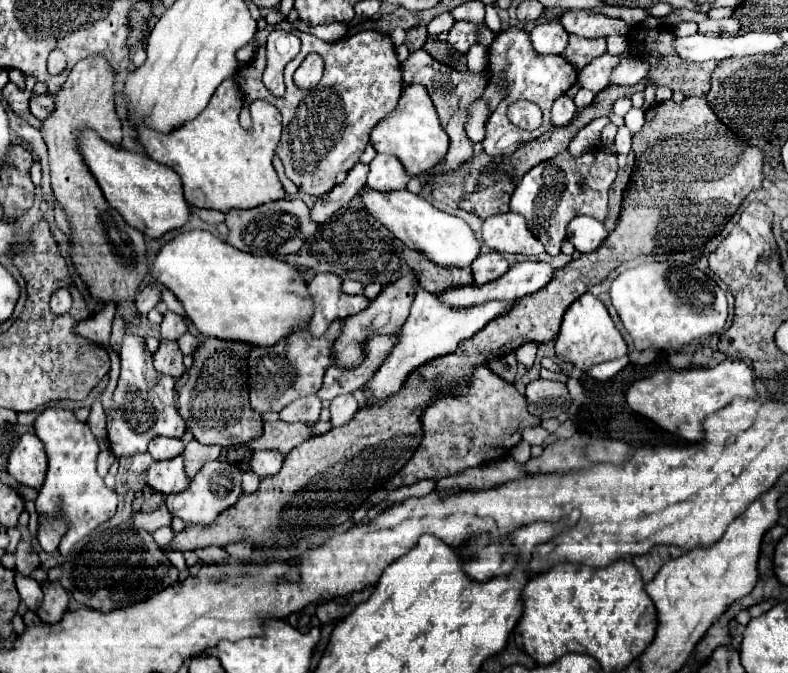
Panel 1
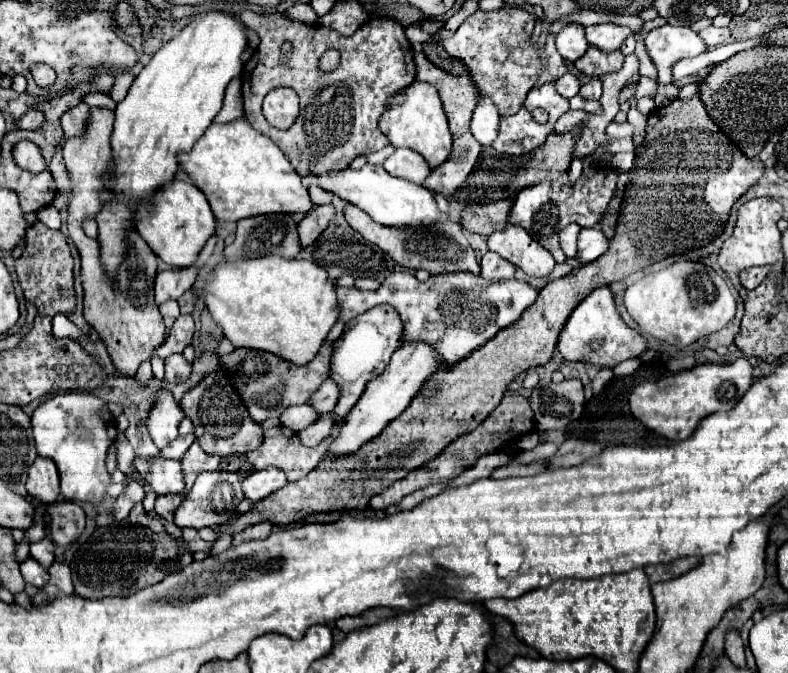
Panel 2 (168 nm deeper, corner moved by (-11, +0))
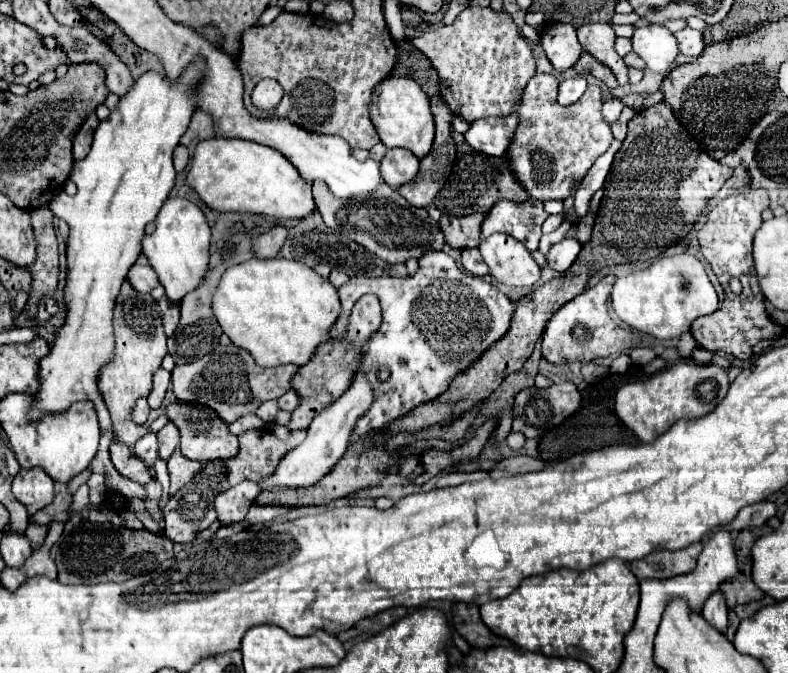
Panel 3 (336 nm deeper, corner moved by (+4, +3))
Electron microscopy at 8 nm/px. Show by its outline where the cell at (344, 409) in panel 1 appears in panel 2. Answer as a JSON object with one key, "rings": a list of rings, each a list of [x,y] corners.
{"rings":[[[391,304],[375,306],[347,322],[341,338],[333,344],[331,356],[331,380],[343,388],[339,404],[333,410],[339,418],[345,418],[353,410],[365,390],[365,384],[385,370],[391,354],[395,348],[399,348],[399,344],[403,344],[403,320]]]}

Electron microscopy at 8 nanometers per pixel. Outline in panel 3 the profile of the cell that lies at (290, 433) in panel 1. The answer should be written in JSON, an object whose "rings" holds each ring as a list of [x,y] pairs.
{"rings":[[[268,429],[246,431],[238,435],[238,441],[240,453],[234,459],[224,461],[230,485],[236,485],[244,479],[260,481],[260,477],[270,477],[284,453],[296,446],[295,440],[276,439]]]}

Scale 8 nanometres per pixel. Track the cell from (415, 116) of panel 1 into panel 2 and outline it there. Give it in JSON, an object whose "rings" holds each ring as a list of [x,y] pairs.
{"rings":[[[415,80],[409,88],[403,88],[403,92],[395,94],[389,100],[389,110],[379,120],[381,132],[389,138],[389,144],[393,148],[411,148],[419,152],[429,168],[435,168],[443,164],[453,148],[453,138],[447,126],[447,116],[443,112],[437,88]]]}

